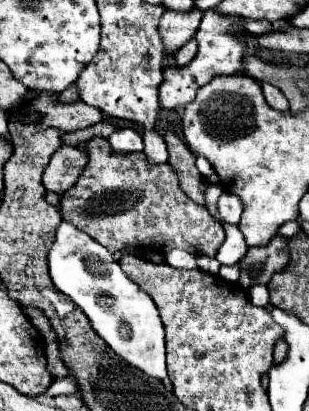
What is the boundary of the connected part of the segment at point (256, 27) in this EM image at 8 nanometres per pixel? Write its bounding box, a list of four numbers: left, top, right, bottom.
[245,18,273,36]

